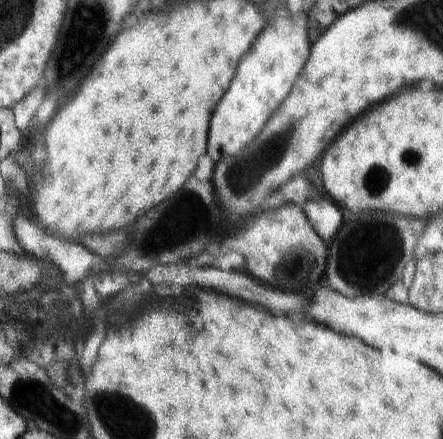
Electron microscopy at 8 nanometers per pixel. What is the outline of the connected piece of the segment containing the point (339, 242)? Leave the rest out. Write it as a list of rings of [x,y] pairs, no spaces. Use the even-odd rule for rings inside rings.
[[[343,207],[338,210],[343,220],[340,230],[327,244],[327,285],[348,298],[368,293],[384,294],[400,280],[404,266],[414,261],[414,248],[426,230],[426,220],[388,211],[350,212]]]

